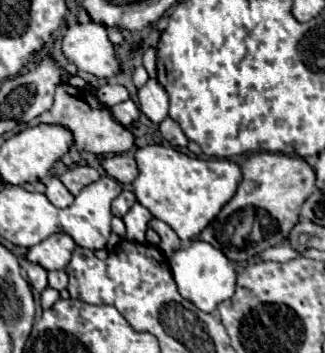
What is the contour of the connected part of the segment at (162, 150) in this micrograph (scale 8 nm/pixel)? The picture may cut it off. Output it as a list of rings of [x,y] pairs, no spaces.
[[[148,145],[138,149],[134,157],[138,163],[138,177],[132,187],[138,203],[144,205],[156,219],[168,223],[184,245],[196,239],[210,225],[222,207],[236,195],[242,179],[240,167],[234,161],[188,157],[174,147]]]

